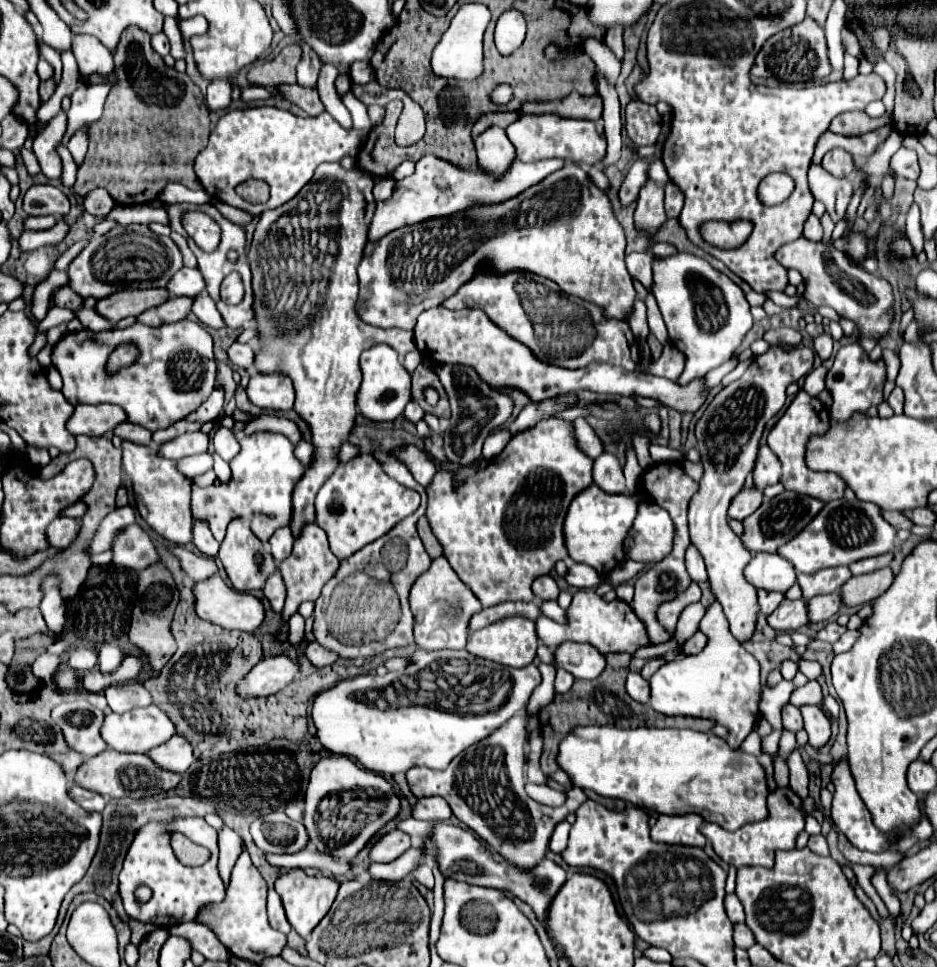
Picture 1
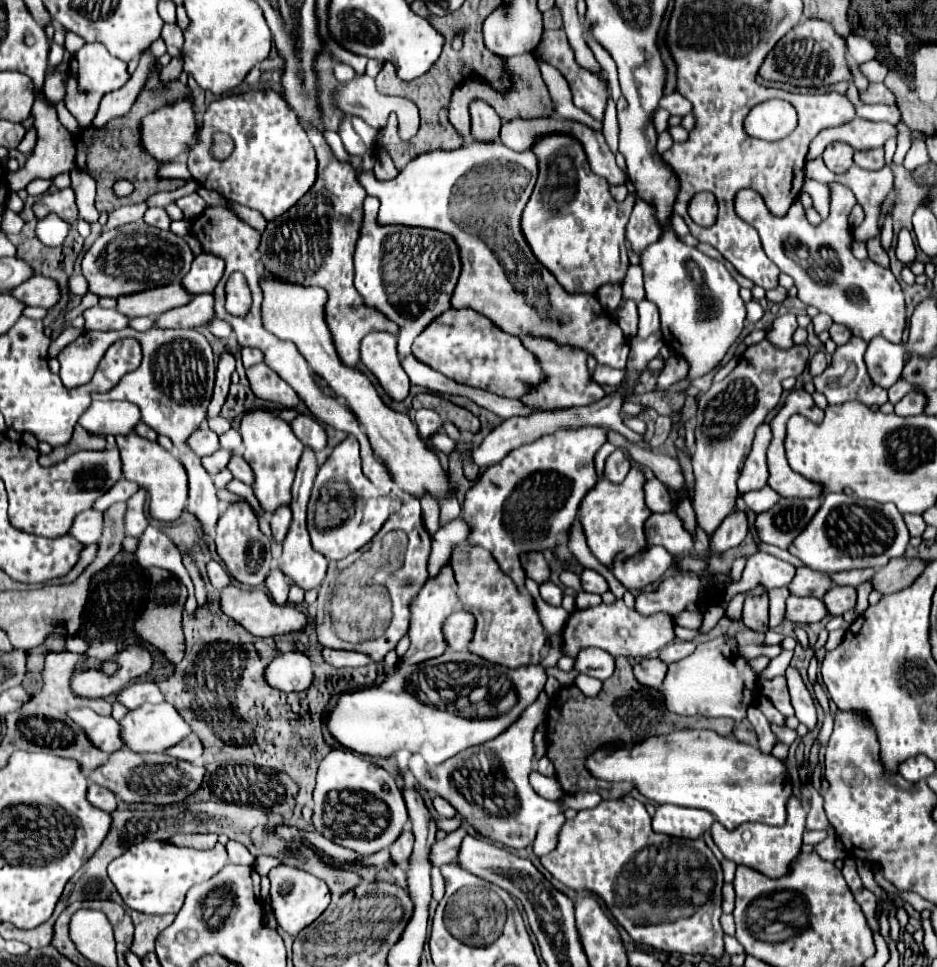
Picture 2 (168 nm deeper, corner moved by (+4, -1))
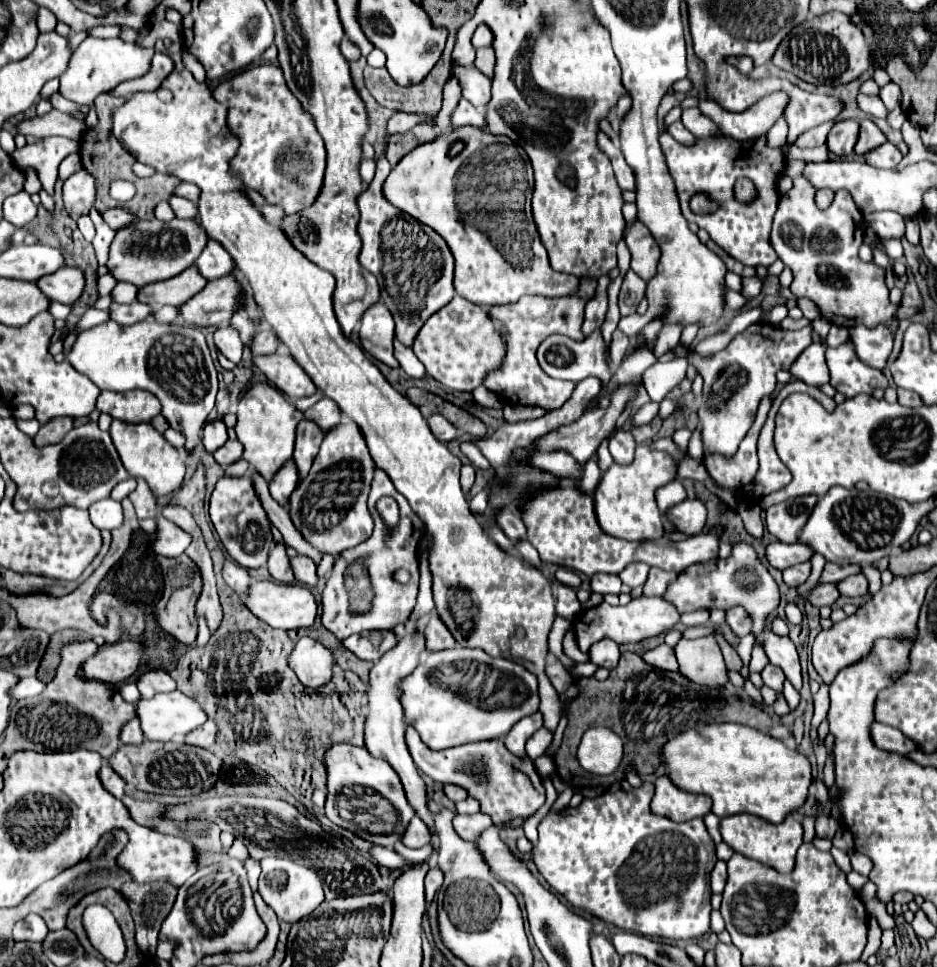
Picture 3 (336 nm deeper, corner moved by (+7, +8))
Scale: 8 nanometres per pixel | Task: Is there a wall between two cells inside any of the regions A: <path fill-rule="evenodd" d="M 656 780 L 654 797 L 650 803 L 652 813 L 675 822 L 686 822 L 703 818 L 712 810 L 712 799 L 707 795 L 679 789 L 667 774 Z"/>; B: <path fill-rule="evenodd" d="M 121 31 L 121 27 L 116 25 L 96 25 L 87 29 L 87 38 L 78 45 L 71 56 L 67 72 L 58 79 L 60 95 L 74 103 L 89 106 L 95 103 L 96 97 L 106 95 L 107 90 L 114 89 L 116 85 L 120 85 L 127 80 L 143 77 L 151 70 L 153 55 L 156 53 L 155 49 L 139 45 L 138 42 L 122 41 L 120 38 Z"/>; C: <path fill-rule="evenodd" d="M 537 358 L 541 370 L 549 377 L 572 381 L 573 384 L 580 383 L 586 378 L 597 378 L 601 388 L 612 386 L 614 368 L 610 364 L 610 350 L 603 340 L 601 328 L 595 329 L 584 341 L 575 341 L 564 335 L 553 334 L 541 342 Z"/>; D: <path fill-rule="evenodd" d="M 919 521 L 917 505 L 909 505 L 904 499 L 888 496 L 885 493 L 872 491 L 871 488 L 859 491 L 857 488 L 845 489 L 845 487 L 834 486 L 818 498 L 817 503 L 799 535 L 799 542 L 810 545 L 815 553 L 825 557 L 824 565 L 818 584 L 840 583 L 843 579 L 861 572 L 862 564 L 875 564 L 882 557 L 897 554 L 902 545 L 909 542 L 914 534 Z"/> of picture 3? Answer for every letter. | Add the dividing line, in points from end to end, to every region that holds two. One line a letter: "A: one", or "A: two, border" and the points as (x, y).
A: one
B: two, border (87, 36), (96, 36), (98, 38), (119, 37)
C: one
D: two, border (826, 562), (837, 562), (840, 564), (856, 563), (860, 565)

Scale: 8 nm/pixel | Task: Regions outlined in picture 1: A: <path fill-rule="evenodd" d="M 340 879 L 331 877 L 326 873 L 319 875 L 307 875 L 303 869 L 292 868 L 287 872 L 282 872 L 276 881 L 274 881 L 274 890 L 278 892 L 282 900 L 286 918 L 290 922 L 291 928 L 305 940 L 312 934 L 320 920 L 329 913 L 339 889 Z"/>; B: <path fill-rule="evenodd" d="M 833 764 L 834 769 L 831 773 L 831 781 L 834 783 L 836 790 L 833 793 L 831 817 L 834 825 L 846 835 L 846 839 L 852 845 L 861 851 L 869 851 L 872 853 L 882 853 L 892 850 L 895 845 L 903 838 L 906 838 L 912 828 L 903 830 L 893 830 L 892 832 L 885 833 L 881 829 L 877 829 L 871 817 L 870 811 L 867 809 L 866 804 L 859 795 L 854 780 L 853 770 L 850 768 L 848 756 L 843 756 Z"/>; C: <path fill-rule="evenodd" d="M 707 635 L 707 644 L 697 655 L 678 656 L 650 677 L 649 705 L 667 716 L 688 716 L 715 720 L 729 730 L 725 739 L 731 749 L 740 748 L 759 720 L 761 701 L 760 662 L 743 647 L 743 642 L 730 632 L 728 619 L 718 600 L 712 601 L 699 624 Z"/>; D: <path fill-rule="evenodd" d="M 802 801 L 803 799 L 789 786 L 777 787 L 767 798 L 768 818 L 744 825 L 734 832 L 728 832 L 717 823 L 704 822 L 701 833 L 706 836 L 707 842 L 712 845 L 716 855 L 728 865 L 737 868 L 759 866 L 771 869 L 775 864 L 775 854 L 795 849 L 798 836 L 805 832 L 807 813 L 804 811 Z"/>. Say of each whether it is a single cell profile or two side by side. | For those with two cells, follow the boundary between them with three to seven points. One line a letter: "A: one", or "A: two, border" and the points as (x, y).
A: one
B: one
C: one
D: one

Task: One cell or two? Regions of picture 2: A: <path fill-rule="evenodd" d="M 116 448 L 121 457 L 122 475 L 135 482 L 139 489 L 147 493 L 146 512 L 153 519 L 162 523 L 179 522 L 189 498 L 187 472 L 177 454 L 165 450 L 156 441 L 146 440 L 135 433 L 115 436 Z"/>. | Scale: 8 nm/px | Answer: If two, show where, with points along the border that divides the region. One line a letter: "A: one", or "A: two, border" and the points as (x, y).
A: one

